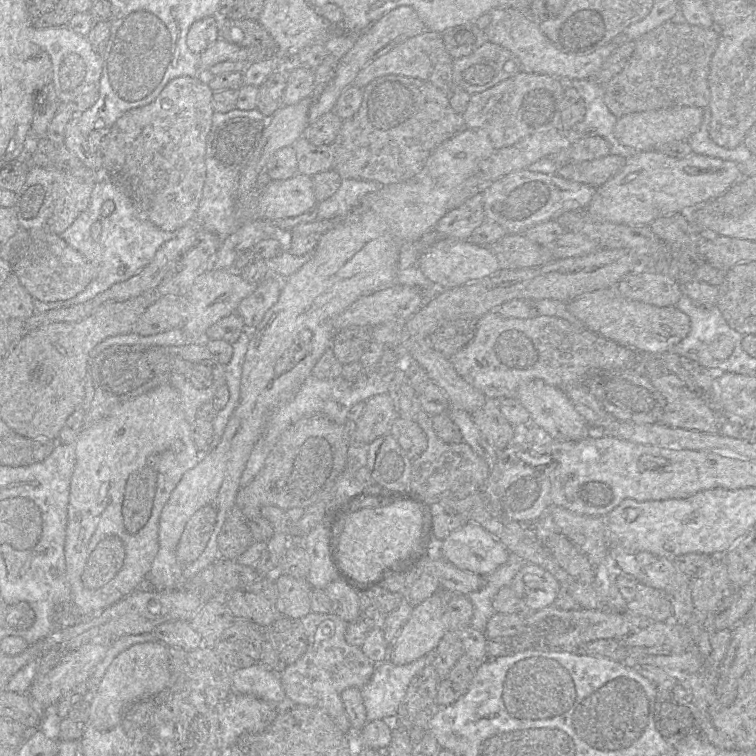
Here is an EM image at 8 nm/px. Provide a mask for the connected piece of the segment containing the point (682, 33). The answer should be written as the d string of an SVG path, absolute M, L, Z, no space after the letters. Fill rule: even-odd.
M665 22L635 40L635 49L623 70L606 83L604 102L617 118L629 113L666 109L671 107L697 107L705 109L710 102L708 75L711 58L717 48L720 30L701 28L691 24Z

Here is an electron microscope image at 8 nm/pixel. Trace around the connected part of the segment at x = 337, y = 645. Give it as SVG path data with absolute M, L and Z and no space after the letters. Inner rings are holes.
M310 612L301 619L301 623L307 635L308 649L294 664L280 669L280 678L286 695L296 704L303 704L326 711L342 732L352 735L356 732L352 730L349 717L341 700L341 693L349 687L361 689L366 685L371 679L377 664L363 653L361 647L352 646L346 642L345 632L348 623L336 614Z

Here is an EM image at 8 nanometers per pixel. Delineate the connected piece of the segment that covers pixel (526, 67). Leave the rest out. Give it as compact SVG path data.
M506 6L493 9L489 14L492 16L492 21L484 29L488 42L500 45L517 56L521 62L523 72L553 76L566 83L577 79L593 78L601 69L606 59L618 47L617 44L609 42L587 54L564 52L558 49L543 34L538 23L527 11L514 6Z

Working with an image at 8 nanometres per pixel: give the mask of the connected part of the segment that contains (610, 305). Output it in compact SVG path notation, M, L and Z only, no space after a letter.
M609 287L585 293L568 301L568 310L586 329L634 350L659 355L684 339L690 331L689 317L675 306L657 307L620 296Z

